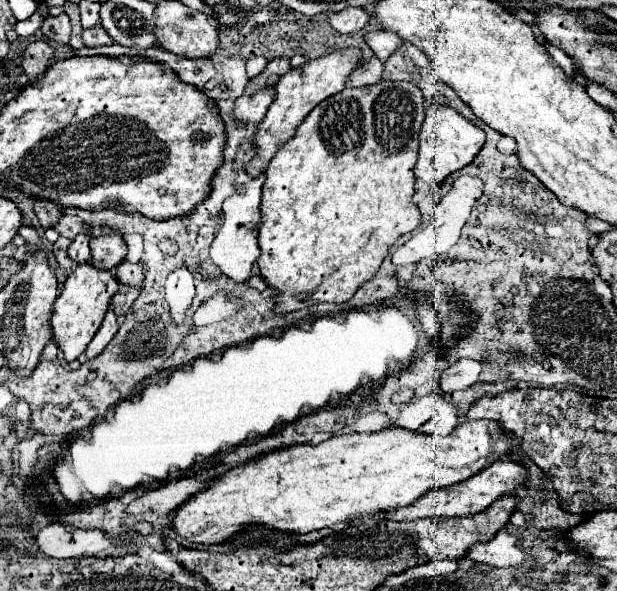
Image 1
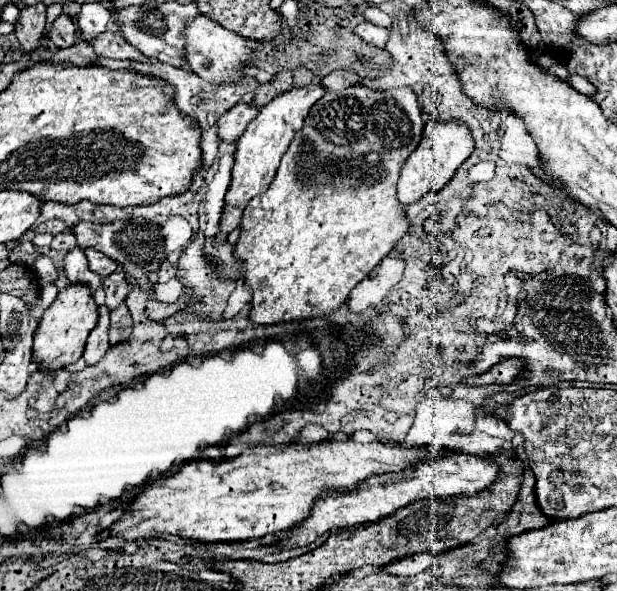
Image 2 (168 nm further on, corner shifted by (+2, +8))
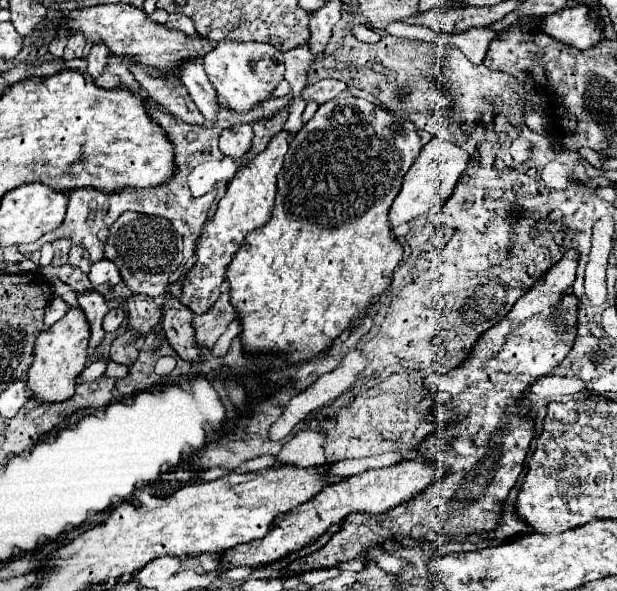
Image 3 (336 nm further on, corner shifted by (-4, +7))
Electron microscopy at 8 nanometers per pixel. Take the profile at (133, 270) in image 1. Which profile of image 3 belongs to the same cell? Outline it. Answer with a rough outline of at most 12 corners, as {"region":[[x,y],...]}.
{"region":[[122,307],[108,311],[104,331],[116,331],[126,313]]}

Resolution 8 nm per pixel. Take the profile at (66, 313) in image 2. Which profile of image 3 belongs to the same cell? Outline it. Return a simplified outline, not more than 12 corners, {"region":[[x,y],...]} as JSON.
{"region":[[80,307],[38,335],[26,373],[38,401],[66,401],[88,359]]}

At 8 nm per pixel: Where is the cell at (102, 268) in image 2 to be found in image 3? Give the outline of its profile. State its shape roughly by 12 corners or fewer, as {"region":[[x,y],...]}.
{"region":[[100,259],[92,263],[90,283],[116,285],[120,271],[112,261]]}

